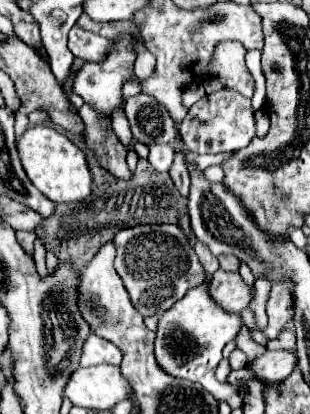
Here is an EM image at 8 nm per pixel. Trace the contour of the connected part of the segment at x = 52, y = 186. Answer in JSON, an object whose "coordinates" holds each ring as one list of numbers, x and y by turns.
{"coordinates":[[36,124,28,126,16,146,30,182,52,202,80,202,92,194,92,172,86,154,68,136,56,132,52,126]]}

